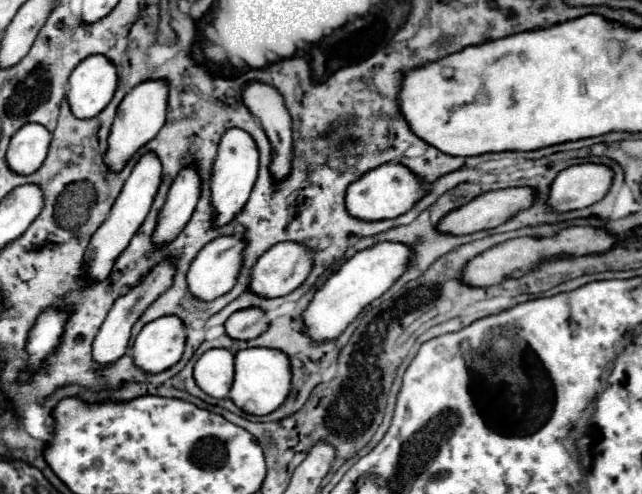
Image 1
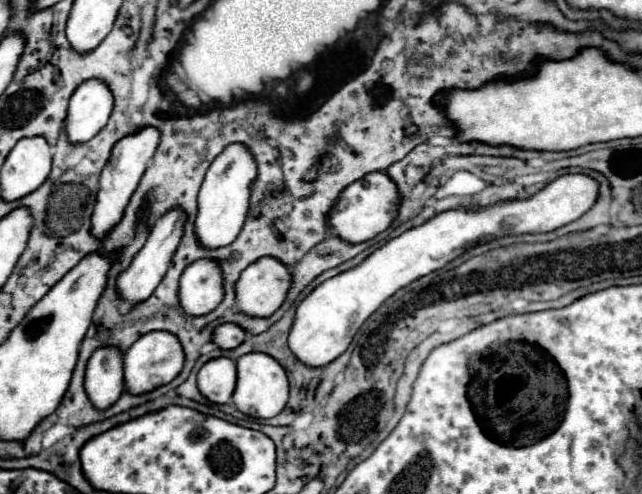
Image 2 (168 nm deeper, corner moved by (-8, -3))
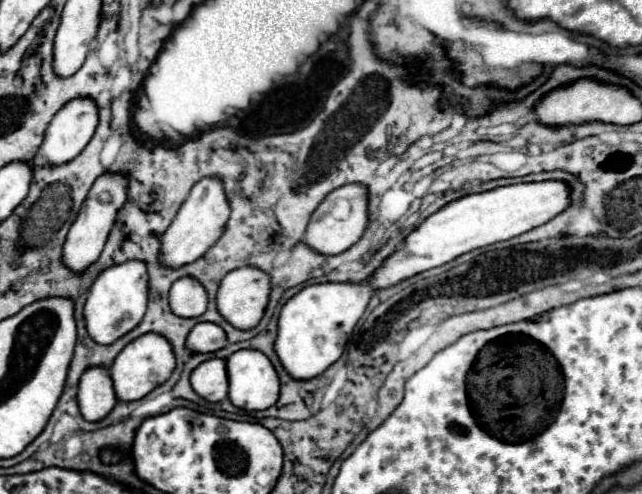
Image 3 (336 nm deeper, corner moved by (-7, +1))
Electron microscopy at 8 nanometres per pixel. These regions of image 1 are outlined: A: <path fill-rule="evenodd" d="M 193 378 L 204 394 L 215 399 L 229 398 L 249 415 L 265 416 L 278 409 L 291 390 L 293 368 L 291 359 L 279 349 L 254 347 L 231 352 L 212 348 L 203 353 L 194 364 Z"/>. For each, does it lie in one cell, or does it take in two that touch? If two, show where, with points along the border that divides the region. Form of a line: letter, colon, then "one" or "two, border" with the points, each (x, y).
A: two, border (234, 353), (234, 374), (228, 393), (229, 397)

